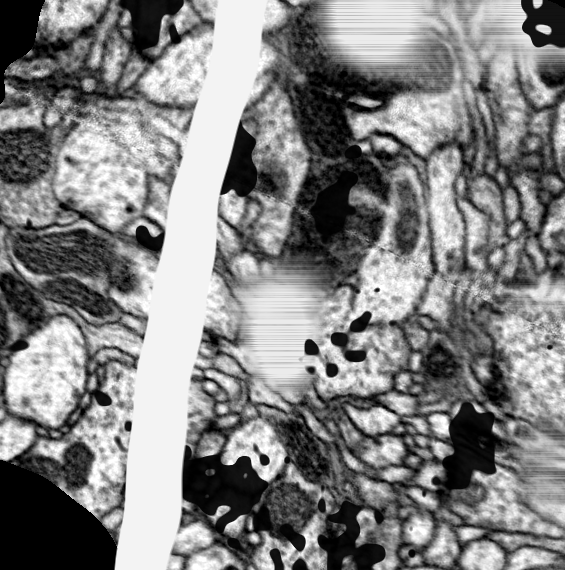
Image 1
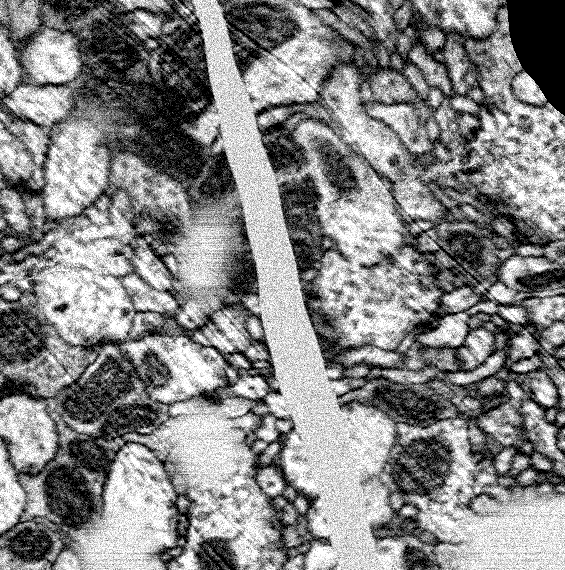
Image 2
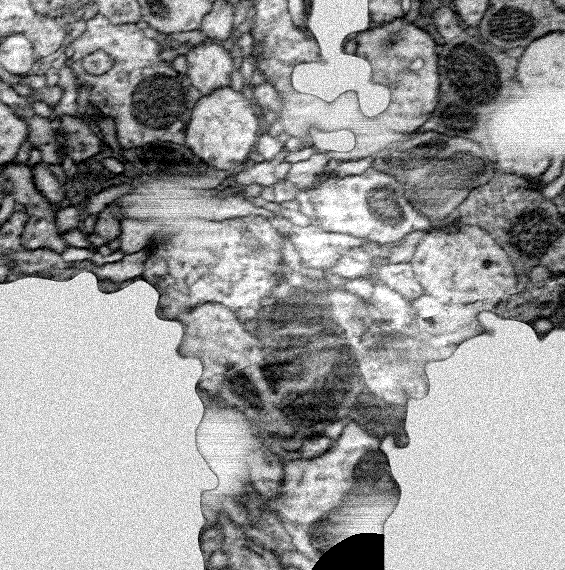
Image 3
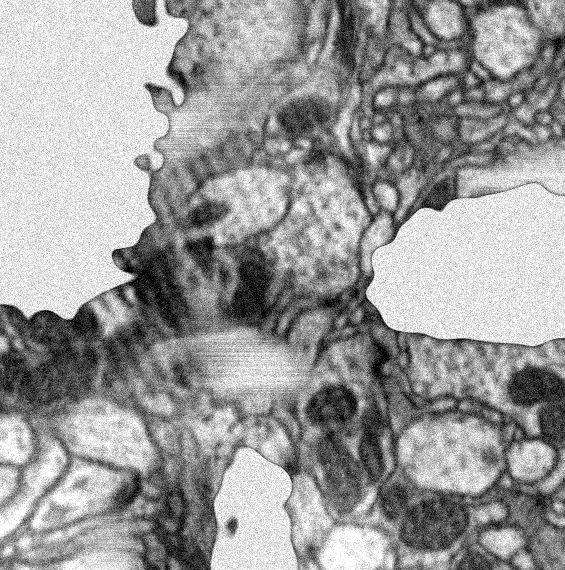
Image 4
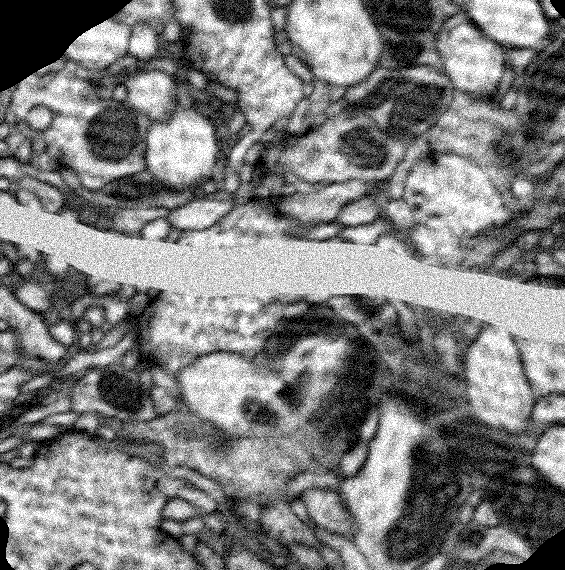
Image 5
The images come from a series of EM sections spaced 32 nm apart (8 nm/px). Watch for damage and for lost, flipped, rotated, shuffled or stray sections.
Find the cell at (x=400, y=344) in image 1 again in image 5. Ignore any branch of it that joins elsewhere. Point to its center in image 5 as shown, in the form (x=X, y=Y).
(x=236, y=300)

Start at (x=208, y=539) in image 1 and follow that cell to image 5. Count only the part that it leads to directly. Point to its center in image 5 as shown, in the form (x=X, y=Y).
(x=142, y=43)

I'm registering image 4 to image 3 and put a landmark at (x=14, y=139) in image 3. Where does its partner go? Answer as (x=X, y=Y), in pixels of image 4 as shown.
(x=495, y=65)

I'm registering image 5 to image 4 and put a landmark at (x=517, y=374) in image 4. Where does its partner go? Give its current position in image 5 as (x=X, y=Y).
(x=229, y=23)

